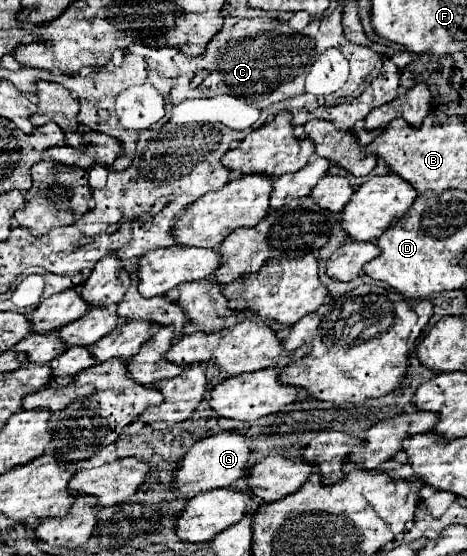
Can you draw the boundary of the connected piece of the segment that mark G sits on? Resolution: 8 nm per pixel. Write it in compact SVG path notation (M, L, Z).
M221 432L209 438L203 438L193 444L193 448L181 458L177 474L175 474L175 488L177 494L185 498L193 498L199 492L213 490L213 488L227 488L237 480L245 478L249 472L249 440L239 432Z

